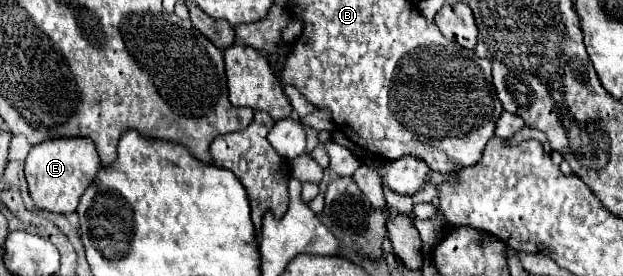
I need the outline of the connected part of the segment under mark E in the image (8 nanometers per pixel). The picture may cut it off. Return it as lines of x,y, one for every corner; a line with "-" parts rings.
53,138
31,148
25,162
25,178
37,208
69,214
75,212
83,190
91,184
91,180
95,180
95,172
99,168
99,154
89,138

